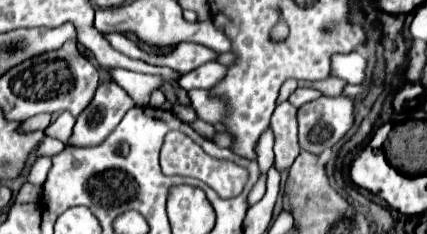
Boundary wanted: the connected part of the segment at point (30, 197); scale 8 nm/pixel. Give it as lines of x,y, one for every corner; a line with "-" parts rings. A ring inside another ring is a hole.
26,182
18,196
16,196
16,202
40,202
40,194
42,194
42,186
36,186
36,184
30,184

